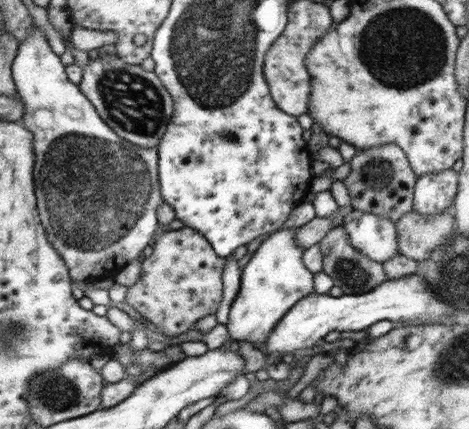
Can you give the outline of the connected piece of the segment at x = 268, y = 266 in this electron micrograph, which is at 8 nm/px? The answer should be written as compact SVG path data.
M288 228L272 233L246 263L241 274L241 285L229 310L226 328L233 345L248 342L260 351L274 326L301 298L315 292L314 274L304 266L302 255L305 248L296 239L298 228Z

